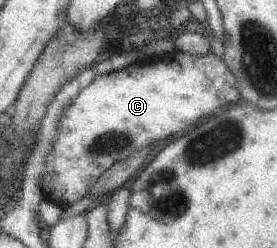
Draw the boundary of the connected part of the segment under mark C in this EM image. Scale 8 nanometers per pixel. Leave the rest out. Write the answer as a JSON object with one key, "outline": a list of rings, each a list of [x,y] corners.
{"outline":[[[174,49],[163,55],[135,61],[111,73],[96,75],[93,81],[77,92],[73,101],[59,115],[57,135],[43,155],[45,171],[39,177],[43,198],[64,210],[87,195],[89,187],[101,177],[101,173],[125,159],[129,153],[139,151],[151,143],[157,144],[161,139],[169,139],[169,135],[181,131],[197,119],[239,101],[241,97],[233,74],[211,50],[205,55],[189,55]]]}

